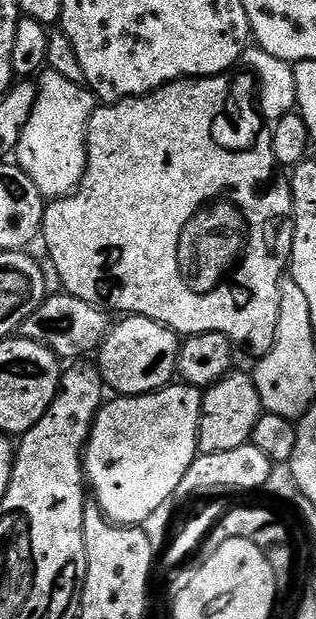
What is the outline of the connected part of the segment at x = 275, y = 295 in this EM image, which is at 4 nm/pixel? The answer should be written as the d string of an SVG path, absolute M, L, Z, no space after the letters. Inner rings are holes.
M228 72L228 73L226 73L226 74L213 74L213 75L211 75L211 77L210 77L210 78L185 78L185 79L182 79L182 80L180 80L180 81L177 81L177 82L168 82L168 83L167 83L167 85L165 85L165 86L158 86L158 87L157 87L157 89L155 89L155 90L153 90L153 91L151 91L151 93L150 93L150 94L141 94L141 95L138 95L138 96L136 96L136 97L134 97L134 98L122 98L122 100L120 100L120 101L119 101L119 102L113 102L113 103L110 103L110 104L103 104L103 105L100 105L100 106L99 106L99 107L98 107L98 108L96 108L96 110L94 110L94 112L92 112L92 113L91 113L91 119L90 119L90 120L89 120L89 124L88 124L88 125L87 125L87 171L86 171L86 172L85 172L85 176L84 176L84 177L83 177L83 179L82 179L82 180L81 180L81 184L80 184L80 185L79 185L79 187L77 187L77 189L75 189L75 191L73 191L73 192L72 192L72 193L71 193L71 194L70 194L70 195L69 195L69 196L68 196L68 198L56 198L56 199L54 199L54 200L51 200L51 201L48 201L48 202L47 202L47 203L46 203L46 206L45 206L45 209L44 209L44 211L43 211L43 228L42 228L42 231L41 231L41 242L44 242L44 244L45 244L45 245L47 245L47 254L48 254L48 256L49 256L49 257L51 257L51 262L52 262L52 264L53 264L53 265L55 265L55 274L56 274L56 276L57 276L57 277L59 277L59 282L60 282L60 284L61 284L61 285L63 285L63 286L60 286L60 287L62 287L62 289L63 289L63 290L64 290L64 291L66 291L66 293L69 293L69 294L72 294L72 295L73 295L73 296L77 296L77 297L78 297L78 298L80 298L80 299L81 299L81 300L85 300L85 301L86 301L86 302L88 302L88 304L90 304L90 306L101 306L101 307L103 307L103 309L104 309L104 310L106 310L106 311L108 311L108 312L114 312L114 310L120 310L120 312L121 312L121 313L120 313L120 315L123 315L123 316L138 316L138 317L140 317L140 318L148 318L148 319L149 319L149 320L153 320L153 321L154 321L154 322L160 322L160 324L162 324L162 325L163 325L163 326L168 326L168 328L170 328L170 330L173 330L173 331L175 331L175 333L176 333L176 334L178 334L178 335L180 335L180 336L190 336L190 335L192 335L192 334L224 334L224 336L225 336L225 337L227 337L227 338L228 338L228 339L229 339L229 341L230 341L230 342L232 342L232 343L233 343L233 344L234 344L234 345L235 345L235 346L236 346L236 347L239 347L239 346L244 346L244 348L245 348L245 349L247 349L247 350L248 350L248 352L249 352L249 353L251 353L251 354L252 354L252 356L253 356L253 357L252 357L252 359L255 359L255 360L258 360L258 359L260 359L260 358L264 358L264 357L265 357L265 355L267 355L267 353L268 353L268 352L269 352L269 348L273 348L273 340L274 340L274 339L275 339L275 337L276 337L276 336L277 336L277 316L278 316L278 315L279 315L279 305L280 305L280 304L281 304L281 292L280 292L280 291L279 291L279 282L280 282L280 280L282 280L282 279L283 279L283 277L285 277L285 275L286 275L286 274L287 274L287 273L288 273L288 270L289 270L289 263L290 263L290 261L291 261L291 249L292 249L292 248L293 248L293 200L292 200L292 199L291 199L291 188L290 188L290 185L289 185L289 182L288 182L288 179L287 179L287 178L286 178L286 177L283 177L283 178L279 178L279 174L278 174L278 172L279 172L279 173L280 173L280 171L279 171L279 170L278 170L278 169L277 169L277 163L276 163L276 160L275 160L275 157L274 157L274 156L273 156L273 148L272 148L272 147L271 147L271 130L270 130L270 129L269 129L269 126L268 126L268 123L267 123L267 122L266 122L266 121L265 121L265 119L264 119L264 117L263 117L263 115L262 115L262 114L260 114L260 112L259 112L259 107L258 107L258 105L257 105L257 87L256 87L256 84L255 84L255 76L254 76L254 74L252 74L252 73L250 73L250 72L242 72L242 73L243 73L243 74L235 74L235 73L236 73L236 72Z

